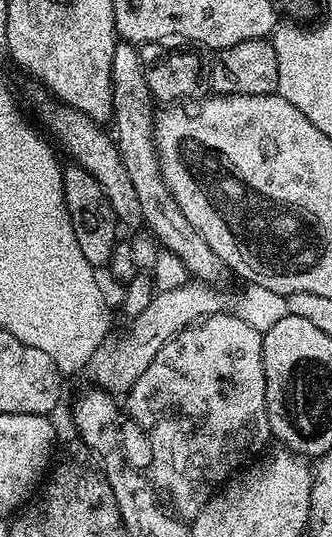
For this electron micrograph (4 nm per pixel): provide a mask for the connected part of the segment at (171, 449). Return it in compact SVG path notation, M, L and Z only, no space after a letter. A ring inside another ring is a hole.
M223 310L205 316L203 320L187 326L183 332L176 333L169 342L160 346L160 354L152 358L148 370L136 378L128 393L129 399L135 400L134 412L139 422L150 427L149 479L168 501L169 507L183 518L197 516L216 489L225 485L228 477L237 473L247 461L257 457L263 451L261 448L266 440L271 439L266 409L262 333L248 326L241 316L229 316L228 312Z

